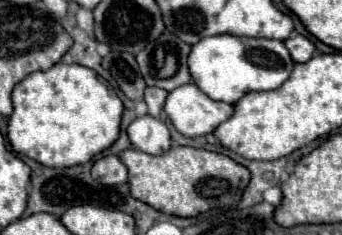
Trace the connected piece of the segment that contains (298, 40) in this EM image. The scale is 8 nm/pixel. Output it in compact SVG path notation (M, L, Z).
M298 33L288 37L288 41L284 41L284 45L288 47L288 51L296 63L310 61L314 57L314 51L316 51L314 43L310 39L306 39L304 35L298 35Z

